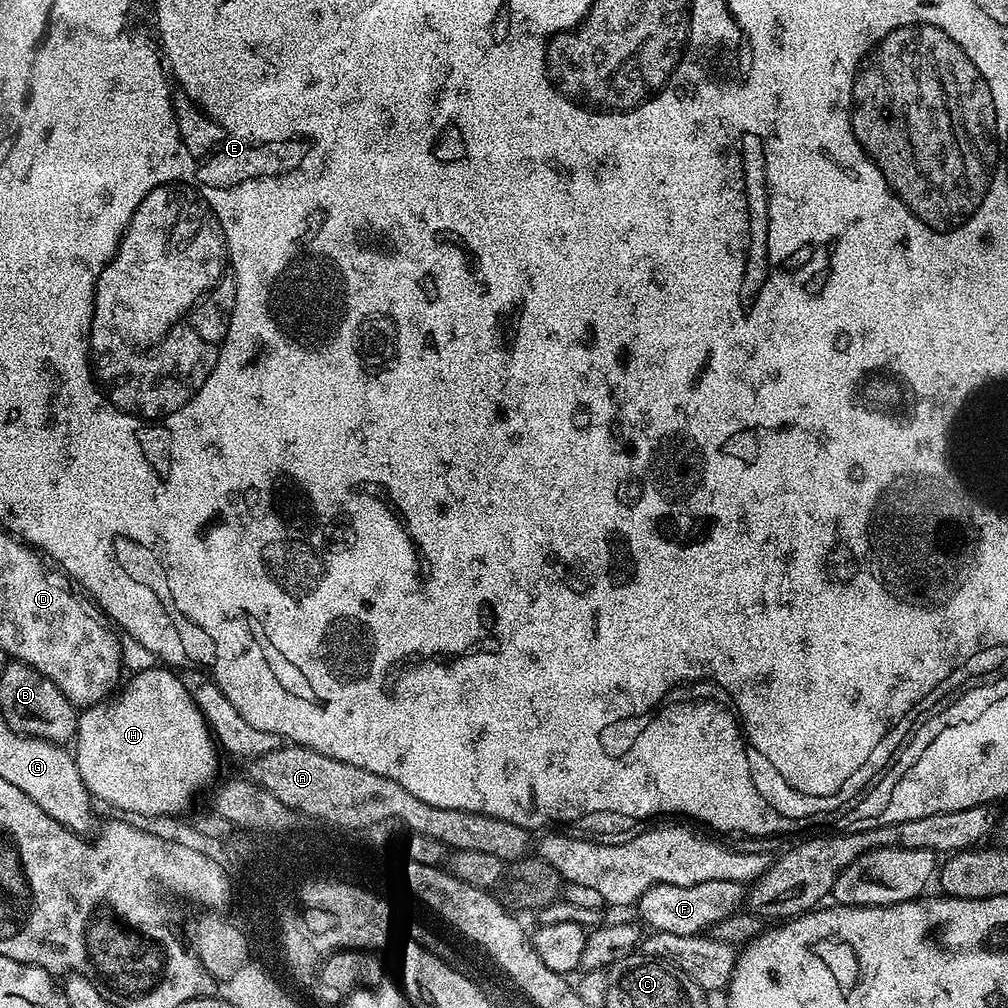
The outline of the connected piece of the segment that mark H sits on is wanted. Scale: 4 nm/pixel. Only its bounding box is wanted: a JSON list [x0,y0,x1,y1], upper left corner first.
[74,666,220,816]

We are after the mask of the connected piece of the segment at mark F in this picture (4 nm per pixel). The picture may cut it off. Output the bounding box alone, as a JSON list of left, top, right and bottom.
[636,882,746,936]

